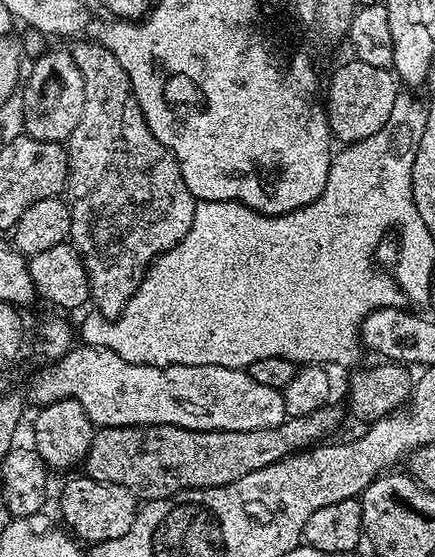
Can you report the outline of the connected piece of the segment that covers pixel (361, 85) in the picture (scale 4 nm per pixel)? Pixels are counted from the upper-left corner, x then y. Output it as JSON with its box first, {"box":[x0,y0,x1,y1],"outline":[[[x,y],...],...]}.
{"box":[326,60,402,144],"outline":[[[359,60],[344,62],[332,74],[328,82],[328,102],[326,113],[332,137],[337,143],[351,144],[366,140],[366,136],[374,136],[390,120],[396,99],[402,90],[396,87],[398,78],[389,68],[374,68],[374,64],[366,64]]]}

